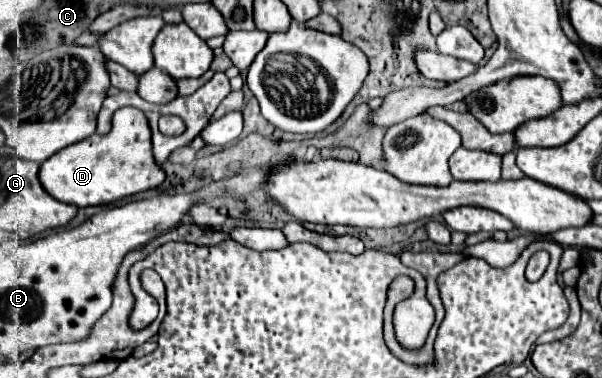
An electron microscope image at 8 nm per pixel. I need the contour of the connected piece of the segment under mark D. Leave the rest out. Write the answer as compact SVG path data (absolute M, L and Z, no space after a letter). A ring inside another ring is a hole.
M119 108L113 114L113 128L109 134L93 134L91 138L53 154L53 158L47 158L45 164L41 164L39 178L41 184L45 180L45 190L53 198L75 204L77 208L87 208L111 204L161 186L165 172L161 172L161 166L153 158L151 130L145 114L137 108Z

